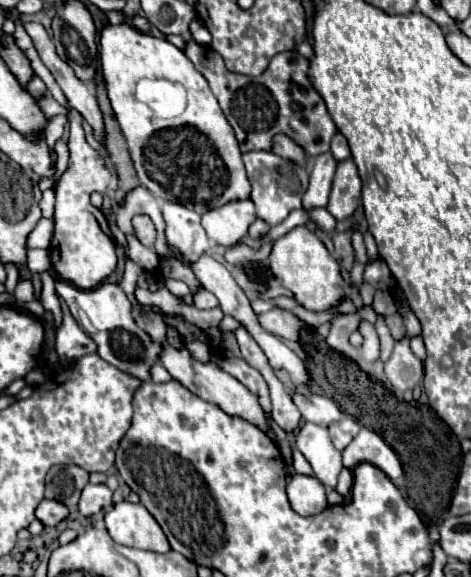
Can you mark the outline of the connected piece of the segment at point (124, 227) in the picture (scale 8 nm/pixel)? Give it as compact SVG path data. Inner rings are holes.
M137 187L133 191L129 191L125 205L123 207L113 207L113 213L117 217L117 227L125 233L125 235L135 235L133 223L131 219L135 215L147 215L155 229L157 229L157 237L155 237L155 251L159 255L171 255L169 247L165 245L165 221L161 217L161 209L157 199L145 189L145 187Z

